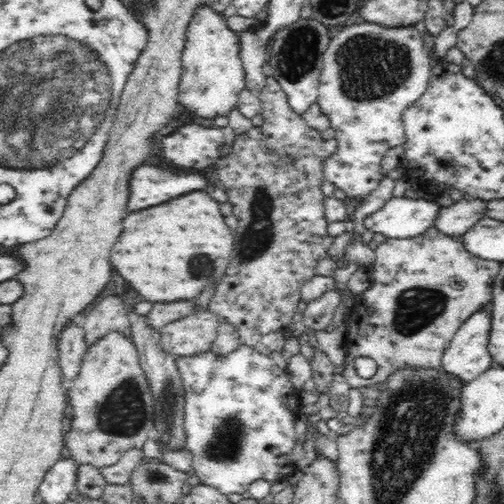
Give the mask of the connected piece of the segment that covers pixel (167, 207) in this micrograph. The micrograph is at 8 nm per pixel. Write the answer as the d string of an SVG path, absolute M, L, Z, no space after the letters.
M192 192L148 210L128 212L110 262L148 302L196 300L202 288L217 284L226 273L234 245L218 202L206 192Z

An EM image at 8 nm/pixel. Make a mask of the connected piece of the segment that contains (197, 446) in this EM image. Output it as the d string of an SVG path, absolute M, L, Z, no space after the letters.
M240 345L230 354L217 356L206 351L190 356L175 356L175 364L182 377L186 398L184 414L184 448L192 453L192 468L206 487L217 488L222 494L242 494L254 480L284 480L296 469L292 462L292 448L296 446L294 424L301 414L302 389L292 384L286 370L255 348Z

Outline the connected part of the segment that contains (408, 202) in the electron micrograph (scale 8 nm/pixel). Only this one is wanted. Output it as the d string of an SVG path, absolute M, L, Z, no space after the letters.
M390 197L380 210L366 216L363 224L373 234L383 234L386 238L408 238L422 234L433 226L434 219L442 206L430 199L412 199L407 197Z

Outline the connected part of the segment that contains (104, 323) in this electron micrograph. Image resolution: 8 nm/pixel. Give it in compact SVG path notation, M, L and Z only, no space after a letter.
M108 296L92 308L92 311L85 316L83 327L88 347L94 346L98 340L114 332L131 335L131 325L125 305L120 298Z

